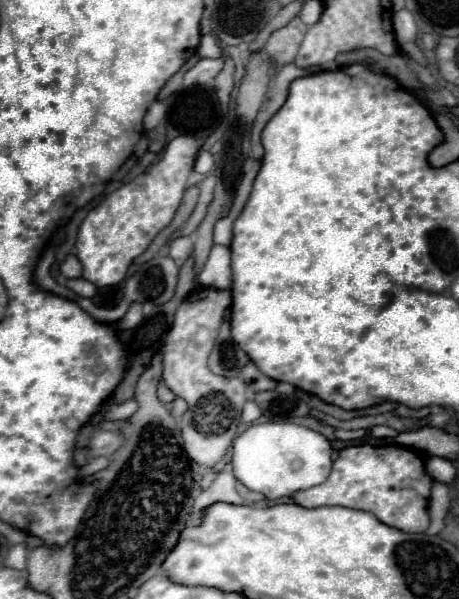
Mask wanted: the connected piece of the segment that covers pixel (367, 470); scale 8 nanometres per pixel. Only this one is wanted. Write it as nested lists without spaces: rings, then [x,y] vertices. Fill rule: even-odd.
[[[351,445],[339,451],[337,461],[333,463],[333,471],[329,479],[317,487],[311,487],[307,491],[297,491],[291,499],[301,507],[349,507],[359,511],[373,513],[381,523],[387,523],[389,527],[395,527],[399,531],[407,533],[425,533],[431,519],[429,519],[429,495],[433,487],[433,477],[425,469],[425,457],[409,447],[403,445],[385,445],[385,447],[373,447],[373,445]]]

